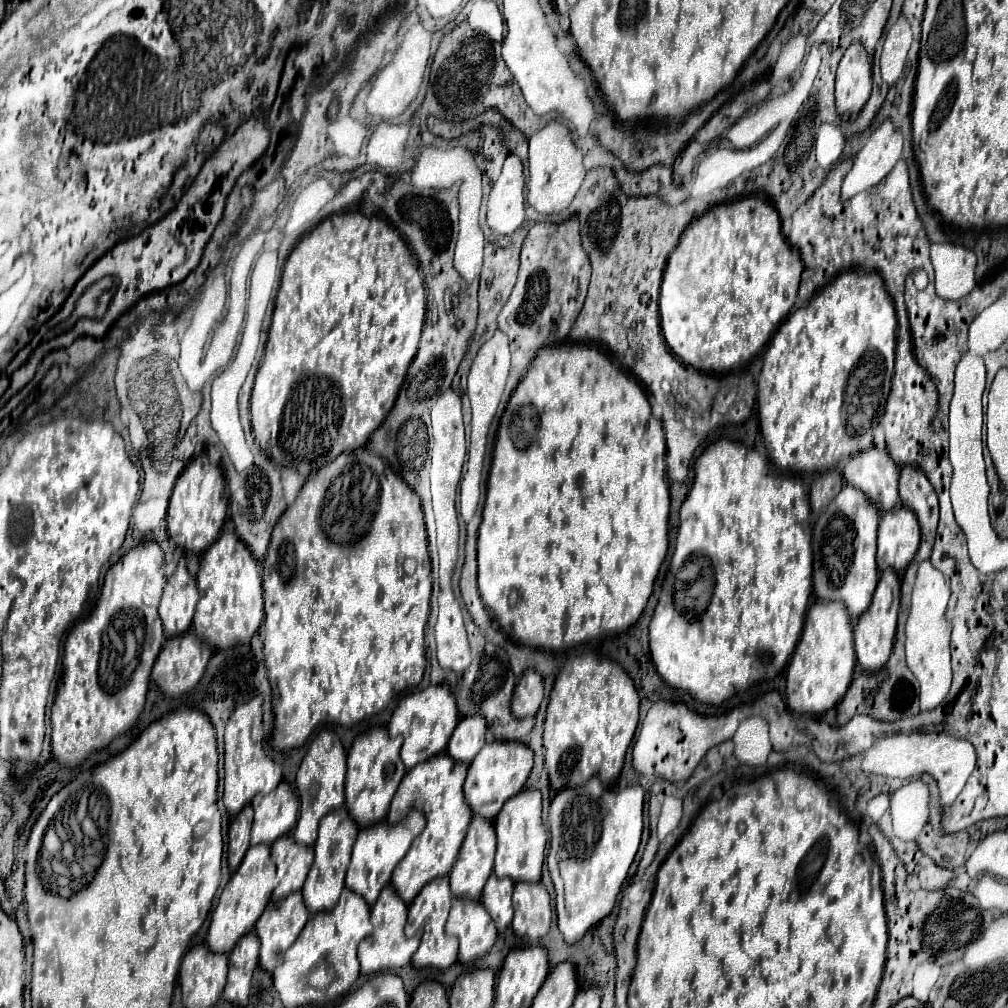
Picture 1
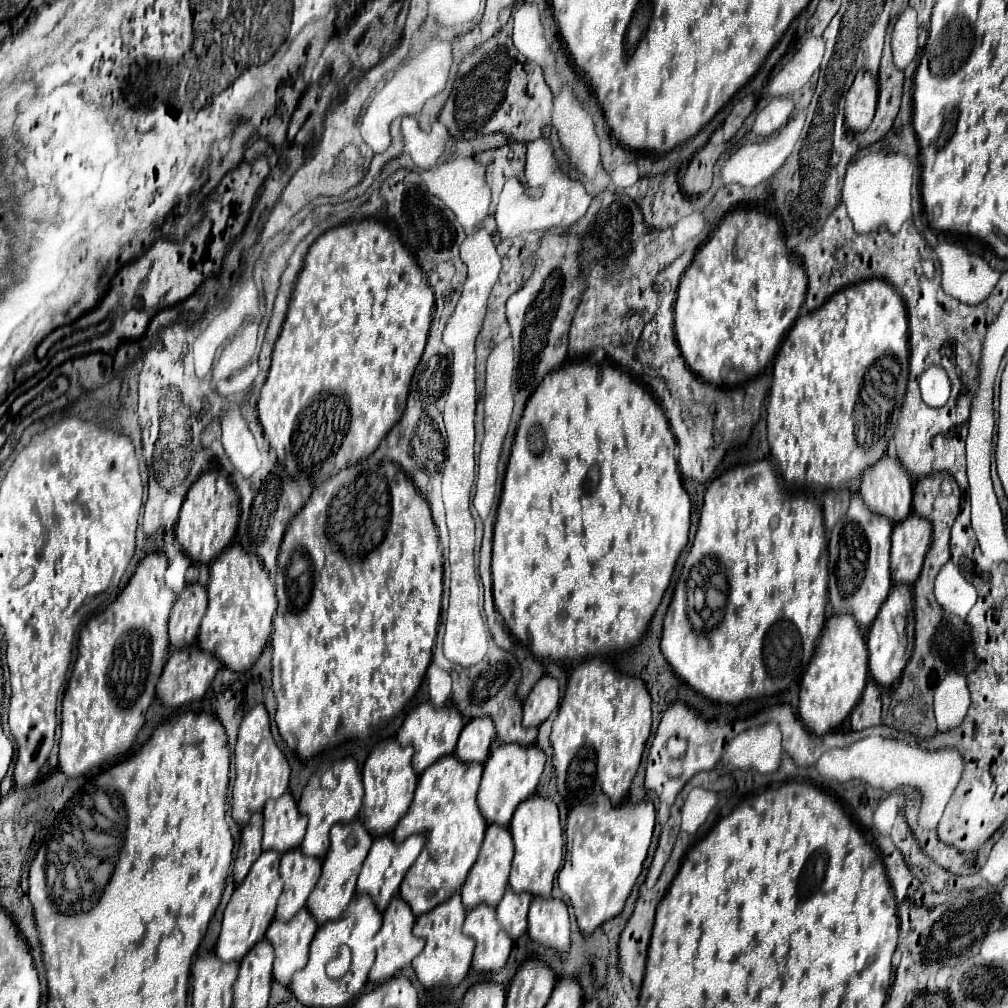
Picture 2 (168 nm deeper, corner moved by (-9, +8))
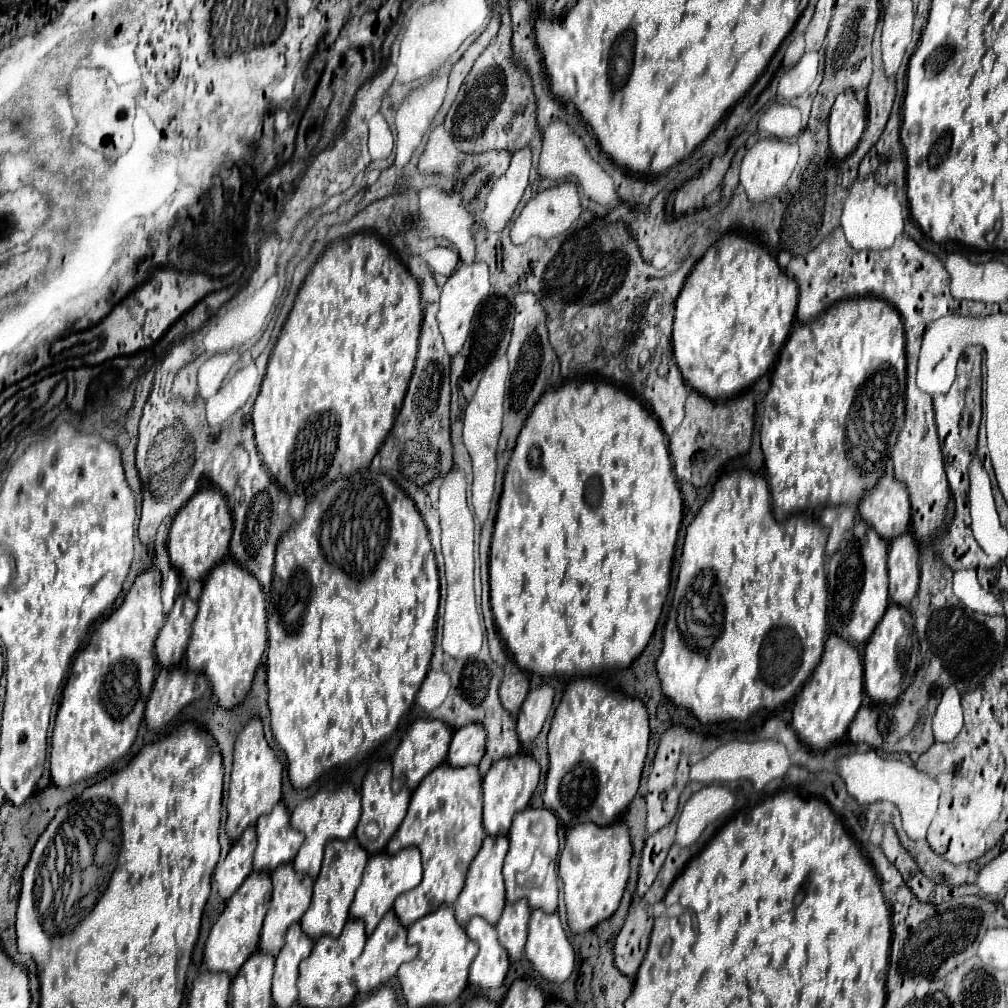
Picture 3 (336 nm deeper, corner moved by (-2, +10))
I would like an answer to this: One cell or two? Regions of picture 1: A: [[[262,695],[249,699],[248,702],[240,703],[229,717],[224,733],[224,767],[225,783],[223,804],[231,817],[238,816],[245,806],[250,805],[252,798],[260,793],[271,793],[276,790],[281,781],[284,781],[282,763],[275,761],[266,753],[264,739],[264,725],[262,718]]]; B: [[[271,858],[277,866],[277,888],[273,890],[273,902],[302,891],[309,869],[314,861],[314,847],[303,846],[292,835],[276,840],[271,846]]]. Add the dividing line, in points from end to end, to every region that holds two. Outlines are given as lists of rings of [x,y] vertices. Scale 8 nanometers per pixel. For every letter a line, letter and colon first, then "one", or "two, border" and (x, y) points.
A: one
B: one

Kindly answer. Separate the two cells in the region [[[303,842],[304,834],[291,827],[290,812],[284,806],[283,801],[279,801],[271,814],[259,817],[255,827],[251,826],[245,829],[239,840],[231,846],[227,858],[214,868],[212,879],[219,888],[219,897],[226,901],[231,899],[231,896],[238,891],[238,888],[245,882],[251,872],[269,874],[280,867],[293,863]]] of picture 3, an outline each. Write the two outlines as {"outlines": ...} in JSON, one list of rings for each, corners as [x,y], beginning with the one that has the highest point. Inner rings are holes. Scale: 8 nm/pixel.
{"outlines":[[[[283,801],[271,814],[259,817],[256,828],[256,847],[252,862],[254,873],[269,874],[293,863],[304,842],[304,834],[294,830],[290,812]]],[[[256,828],[245,829],[237,842],[228,851],[227,858],[214,868],[212,879],[219,888],[219,897],[223,900],[231,899],[246,878],[254,872],[252,867],[256,847]]]]}

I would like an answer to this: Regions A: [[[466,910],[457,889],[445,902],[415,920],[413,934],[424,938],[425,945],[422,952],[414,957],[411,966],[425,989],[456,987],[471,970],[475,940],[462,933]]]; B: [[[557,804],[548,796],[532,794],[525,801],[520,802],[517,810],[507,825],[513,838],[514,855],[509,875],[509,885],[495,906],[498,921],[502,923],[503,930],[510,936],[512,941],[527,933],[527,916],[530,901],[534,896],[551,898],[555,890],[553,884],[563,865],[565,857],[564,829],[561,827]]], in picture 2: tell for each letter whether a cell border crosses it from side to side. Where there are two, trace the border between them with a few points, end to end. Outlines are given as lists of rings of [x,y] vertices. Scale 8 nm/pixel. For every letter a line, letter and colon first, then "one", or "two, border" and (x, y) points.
A: one
B: two, border (509, 884), (515, 891), (526, 891), (532, 897)

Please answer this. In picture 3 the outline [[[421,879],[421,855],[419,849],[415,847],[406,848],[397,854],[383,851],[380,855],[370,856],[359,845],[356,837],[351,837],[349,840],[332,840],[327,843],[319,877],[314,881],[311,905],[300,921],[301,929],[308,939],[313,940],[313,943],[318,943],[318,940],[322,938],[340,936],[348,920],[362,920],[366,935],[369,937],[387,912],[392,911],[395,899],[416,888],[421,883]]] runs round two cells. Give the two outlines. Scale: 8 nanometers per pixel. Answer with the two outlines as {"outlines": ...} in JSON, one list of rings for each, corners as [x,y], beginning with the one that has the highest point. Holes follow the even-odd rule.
{"outlines":[[[[356,837],[327,843],[319,877],[314,881],[311,905],[300,921],[304,935],[313,940],[313,943],[326,937],[337,938],[343,927],[346,927],[346,922],[350,920],[349,909],[362,882],[369,858],[370,855],[359,845]]],[[[415,847],[406,848],[397,854],[383,851],[380,855],[370,856],[363,872],[362,882],[349,909],[349,919],[362,920],[367,937],[371,936],[387,912],[394,908],[395,899],[416,888],[421,883],[421,879],[421,855],[419,849]]]]}

